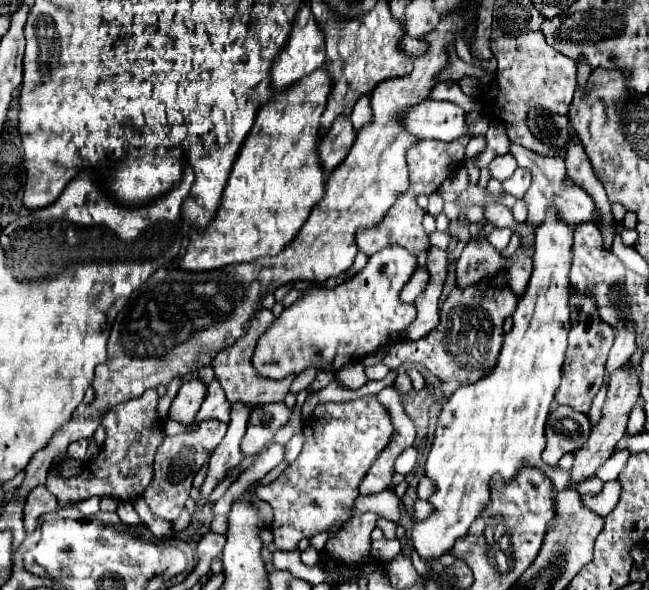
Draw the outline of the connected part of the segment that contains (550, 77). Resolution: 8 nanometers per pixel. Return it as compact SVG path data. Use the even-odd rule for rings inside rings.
M542 31L492 39L490 49L497 61L496 79L500 83L500 95L494 99L496 119L506 127L510 141L516 141L544 157L556 157L556 147L548 147L528 131L526 113L532 107L546 107L554 113L568 113L576 89L576 61L564 57L560 51L548 45Z

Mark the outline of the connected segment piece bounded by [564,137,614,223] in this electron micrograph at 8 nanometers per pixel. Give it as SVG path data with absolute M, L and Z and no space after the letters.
M570 137L566 149L564 149L564 159L566 159L566 169L568 175L582 185L584 189L588 189L588 193L592 195L592 199L596 201L596 207L604 213L604 217L608 217L608 221L614 223L612 213L610 213L610 203L608 197L604 193L604 187L600 185L600 181L594 175L594 169L590 165L590 159L582 147L582 143L576 137Z

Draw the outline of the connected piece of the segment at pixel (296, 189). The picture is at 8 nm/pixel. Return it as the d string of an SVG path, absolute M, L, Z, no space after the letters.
M322 65L312 75L304 77L304 81L296 81L296 85L290 85L290 89L276 91L258 109L256 121L248 137L244 139L244 145L228 177L222 203L216 213L218 217L214 217L212 225L202 235L190 231L190 245L180 263L182 269L212 271L232 263L248 263L258 257L276 255L302 229L304 221L312 211L312 205L316 205L326 193L326 171L318 157L318 139L320 139L320 117L328 101L328 93L332 93L332 75L328 73L326 65Z

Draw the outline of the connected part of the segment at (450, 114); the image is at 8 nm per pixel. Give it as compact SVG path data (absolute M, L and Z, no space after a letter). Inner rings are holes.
M424 101L406 113L408 131L420 139L454 141L468 135L468 113L456 103Z

